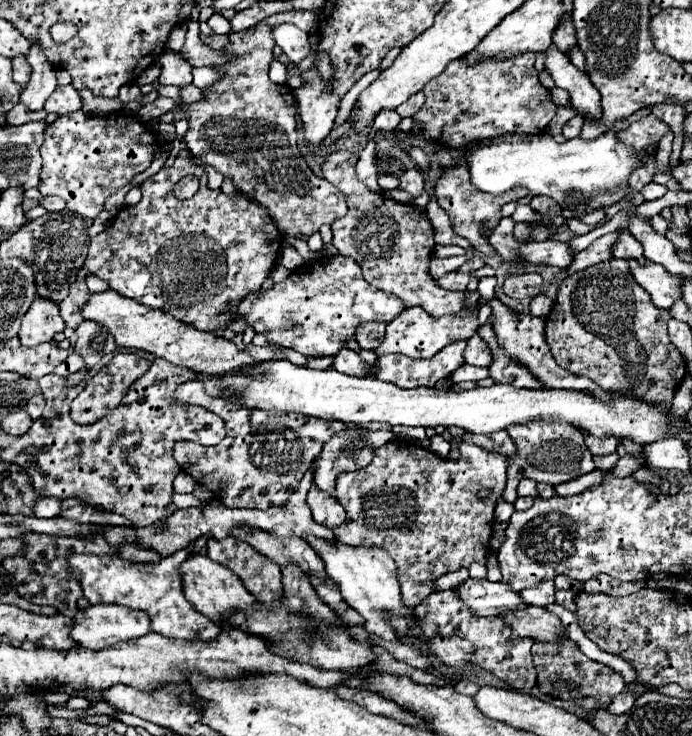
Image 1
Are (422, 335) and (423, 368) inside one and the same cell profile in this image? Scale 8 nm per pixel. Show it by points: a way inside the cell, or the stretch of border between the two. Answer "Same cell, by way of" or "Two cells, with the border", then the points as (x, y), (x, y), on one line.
Two cells, with the border (379, 356), (400, 354), (415, 360), (431, 359), (438, 351), (445, 349), (446, 345), (450, 345), (451, 342), (466, 340)

